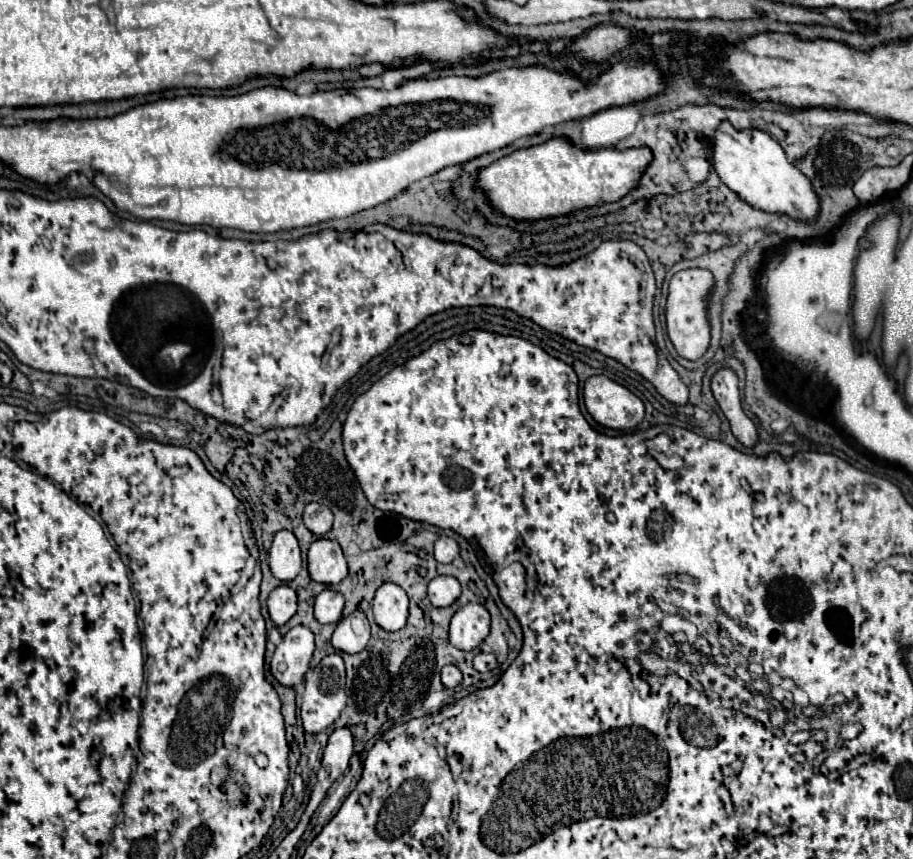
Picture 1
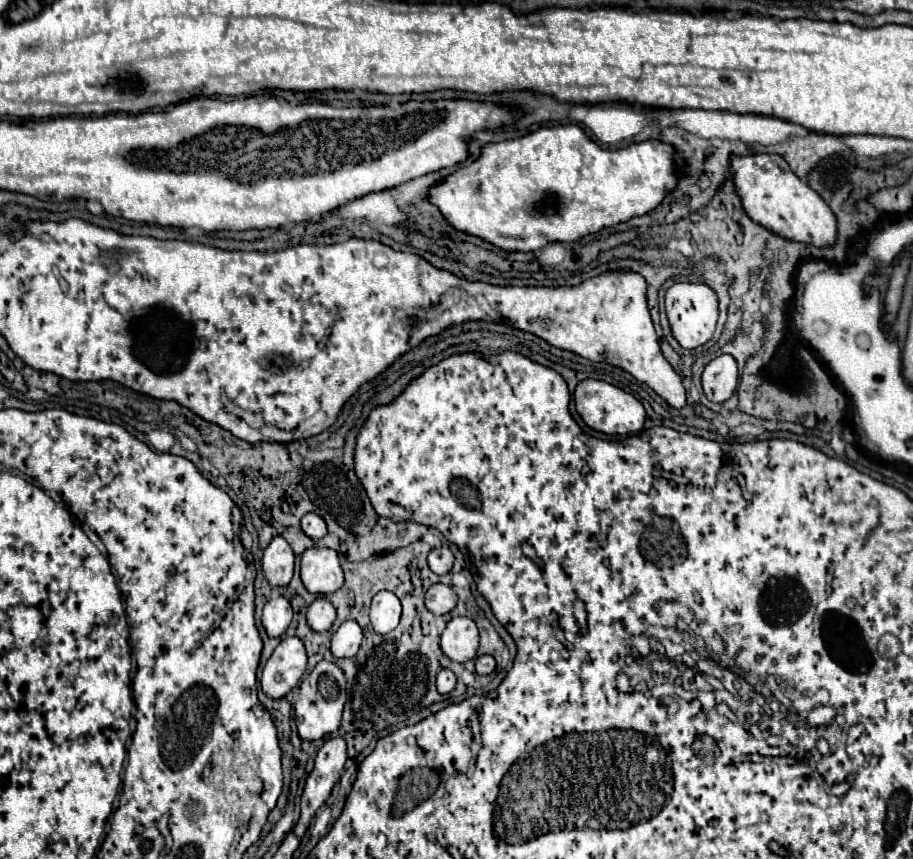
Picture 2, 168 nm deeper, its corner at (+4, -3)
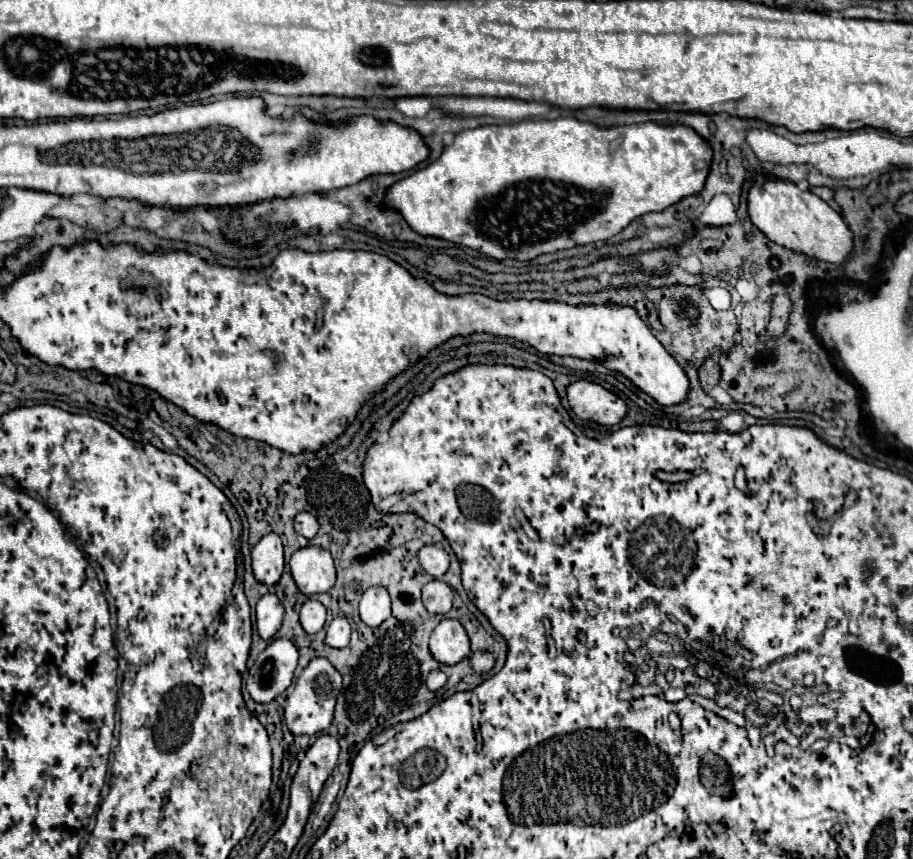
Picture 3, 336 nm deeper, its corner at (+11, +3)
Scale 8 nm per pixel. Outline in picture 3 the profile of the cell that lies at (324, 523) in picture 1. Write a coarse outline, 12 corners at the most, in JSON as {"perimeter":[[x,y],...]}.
{"perimeter":[[300,511],[294,519],[296,533],[312,539],[318,521],[312,513]]}

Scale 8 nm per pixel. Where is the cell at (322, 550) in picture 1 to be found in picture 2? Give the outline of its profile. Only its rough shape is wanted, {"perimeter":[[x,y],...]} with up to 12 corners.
{"perimeter":[[313,547],[301,557],[301,581],[313,595],[343,585],[333,549]]}

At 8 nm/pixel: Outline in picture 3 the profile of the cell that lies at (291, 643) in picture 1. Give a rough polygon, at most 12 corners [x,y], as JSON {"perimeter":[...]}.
{"perimeter":[[272,639],[248,671],[258,703],[284,693],[298,665],[290,639]]}

